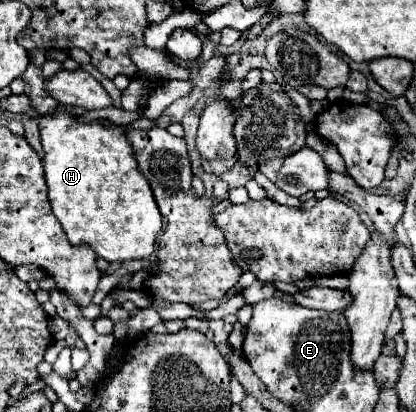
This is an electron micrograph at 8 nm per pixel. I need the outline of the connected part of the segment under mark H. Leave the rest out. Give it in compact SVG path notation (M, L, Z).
M54 110L46 116L42 116L40 120L40 140L42 140L42 146L44 146L44 174L46 174L46 184L48 184L48 198L50 198L50 204L52 204L52 210L54 210L54 216L58 218L58 222L62 224L68 240L74 244L74 246L82 246L86 244L88 248L92 248L96 252L96 256L104 258L106 262L110 264L122 264L126 260L144 260L144 258L150 258L150 254L154 252L154 244L156 244L156 236L162 228L162 214L158 210L158 204L154 200L154 194L152 194L152 188L148 184L148 180L138 172L138 166L136 166L136 160L134 160L134 154L132 154L132 148L130 144L126 142L126 136L120 128L104 128L100 124L76 124L70 120L70 112L66 110Z

